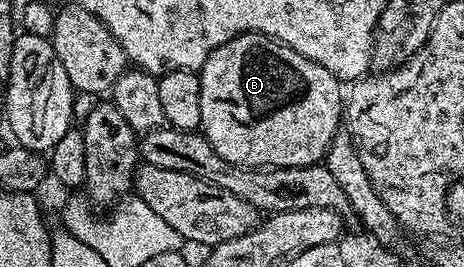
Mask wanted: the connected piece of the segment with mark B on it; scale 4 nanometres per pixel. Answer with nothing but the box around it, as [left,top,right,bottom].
[197,33,345,168]

